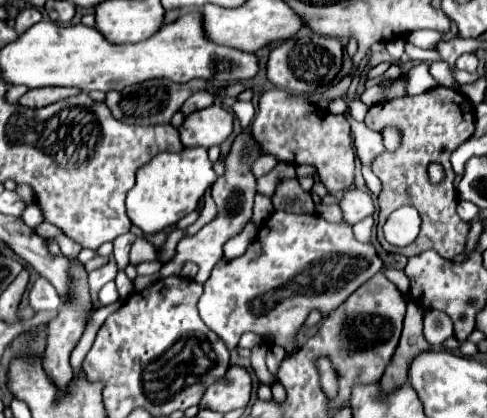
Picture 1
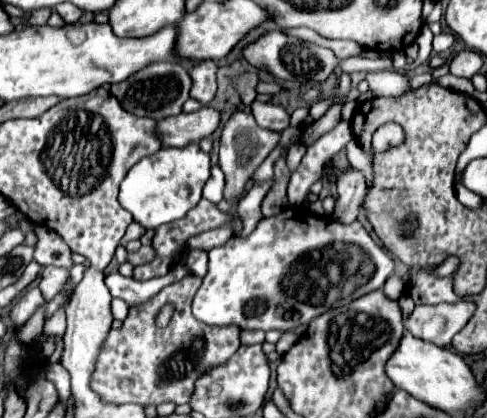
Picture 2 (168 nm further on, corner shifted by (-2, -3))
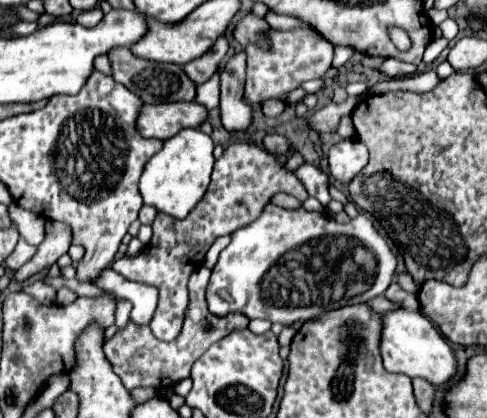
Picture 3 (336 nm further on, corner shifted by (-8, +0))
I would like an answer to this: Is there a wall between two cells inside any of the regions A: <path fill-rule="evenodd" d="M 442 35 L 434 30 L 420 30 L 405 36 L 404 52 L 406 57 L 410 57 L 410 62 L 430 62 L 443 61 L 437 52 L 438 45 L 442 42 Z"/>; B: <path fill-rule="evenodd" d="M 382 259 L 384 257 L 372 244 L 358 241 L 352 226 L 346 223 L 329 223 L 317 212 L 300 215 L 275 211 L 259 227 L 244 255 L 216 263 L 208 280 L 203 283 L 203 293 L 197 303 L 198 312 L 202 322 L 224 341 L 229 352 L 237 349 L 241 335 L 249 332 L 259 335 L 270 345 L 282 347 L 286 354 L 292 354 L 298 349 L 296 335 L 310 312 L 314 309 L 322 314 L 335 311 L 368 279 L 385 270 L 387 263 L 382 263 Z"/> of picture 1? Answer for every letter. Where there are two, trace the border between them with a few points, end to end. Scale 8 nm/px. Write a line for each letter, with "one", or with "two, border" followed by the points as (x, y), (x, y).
A: two, border (405, 42), (412, 42), (419, 47), (436, 51)
B: one

